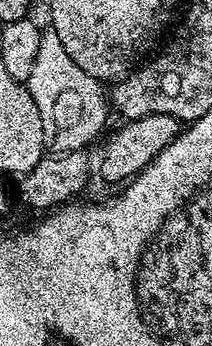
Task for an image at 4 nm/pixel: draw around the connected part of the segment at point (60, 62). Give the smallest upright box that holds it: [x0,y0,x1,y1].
[26,27,110,154]

